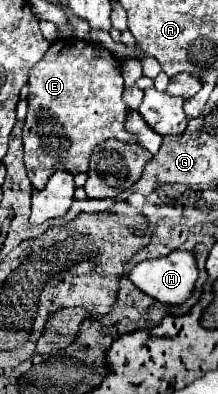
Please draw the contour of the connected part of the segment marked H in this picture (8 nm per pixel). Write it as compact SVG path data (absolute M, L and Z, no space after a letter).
M175 249L165 257L159 259L145 259L139 265L135 265L129 273L129 281L141 289L143 293L151 295L153 299L157 299L159 303L171 303L171 305L179 305L185 299L189 299L193 285L197 281L197 265L193 259L191 251L185 249Z

